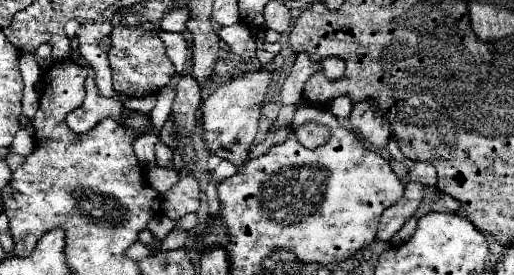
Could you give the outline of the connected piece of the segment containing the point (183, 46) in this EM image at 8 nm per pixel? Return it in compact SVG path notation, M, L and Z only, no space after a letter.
M160 31L158 35L166 43L166 53L172 59L176 73L182 75L186 71L186 53L188 53L186 37L182 33L166 33L166 31Z

